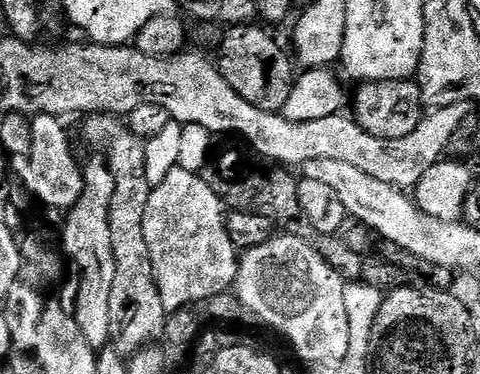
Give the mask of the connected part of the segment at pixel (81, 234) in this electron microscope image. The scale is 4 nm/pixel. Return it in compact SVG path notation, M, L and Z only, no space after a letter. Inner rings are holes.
M104 158L101 159L93 159L88 164L87 162L84 164L83 170L85 172L85 184L83 185L83 197L79 197L79 201L73 207L68 208L67 214L69 215L65 219L65 243L63 239L63 249L64 252L68 255L68 258L72 260L74 259L77 262L77 267L81 270L81 288L77 291L77 307L75 306L75 318L77 320L77 324L79 325L79 329L83 333L85 337L87 337L87 341L91 344L95 349L100 349L102 347L110 346L111 336L114 334L115 320L113 318L113 314L111 313L111 285L115 285L115 253L113 252L113 246L111 245L111 229L109 228L109 214L111 213L111 199L115 197L115 177L111 177L111 169L109 168L108 162Z

